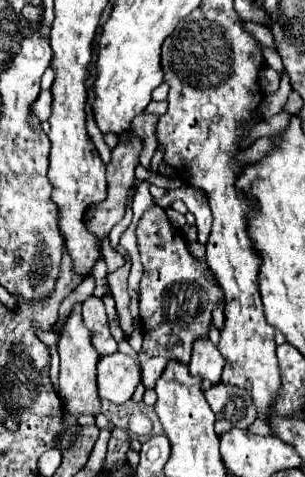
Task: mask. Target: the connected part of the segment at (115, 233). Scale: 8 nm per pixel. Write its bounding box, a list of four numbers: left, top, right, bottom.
[109,205,133,249]

